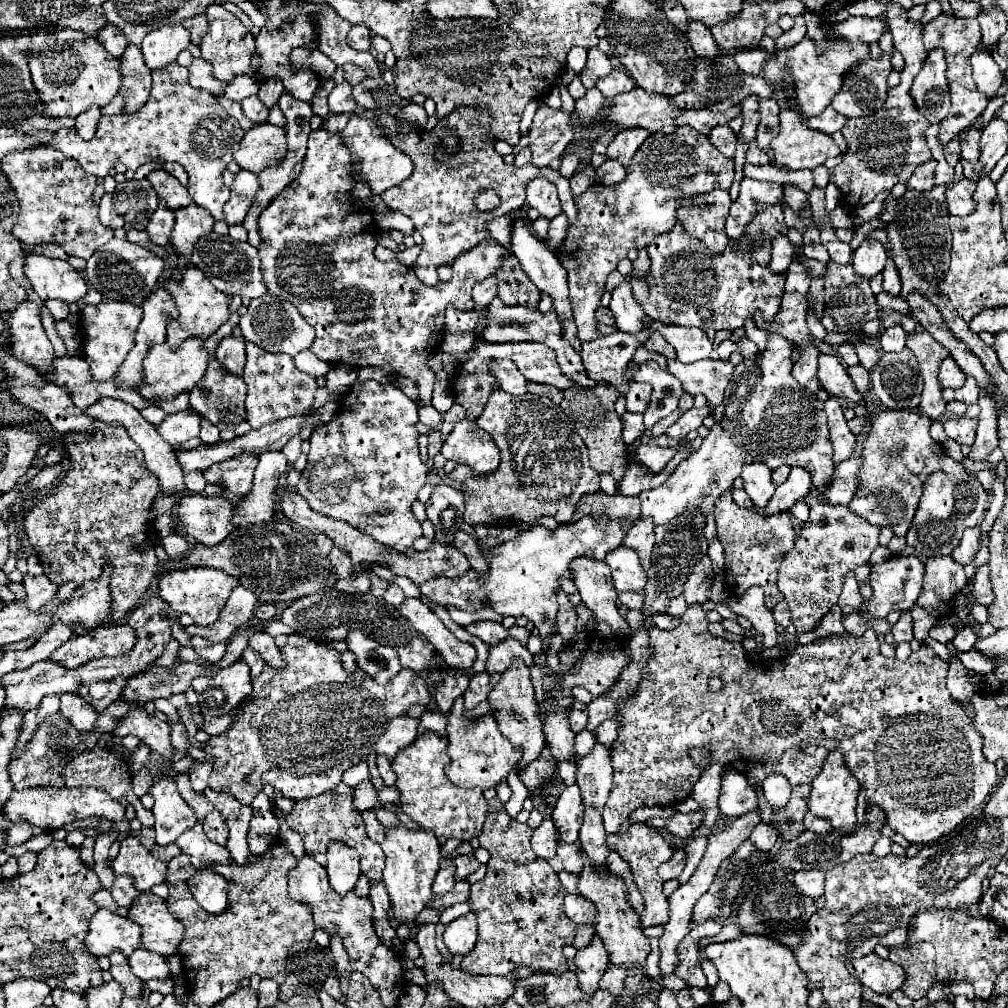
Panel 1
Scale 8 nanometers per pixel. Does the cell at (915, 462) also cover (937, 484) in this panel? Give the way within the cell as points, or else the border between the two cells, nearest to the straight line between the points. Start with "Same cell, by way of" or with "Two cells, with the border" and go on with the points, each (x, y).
Two cells, with the border (905, 537), (914, 520), (914, 515), (923, 493), (924, 481), (927, 481), (932, 473), (938, 471), (959, 478), (964, 478), (967, 472)

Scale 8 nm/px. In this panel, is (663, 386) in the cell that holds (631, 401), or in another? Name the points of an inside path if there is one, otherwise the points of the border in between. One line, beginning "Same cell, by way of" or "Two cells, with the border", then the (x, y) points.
Two cells, with the border (633, 380), (637, 382), (647, 383), (649, 384), (649, 386), (653, 387), (653, 393), (651, 396), (650, 404), (648, 405), (646, 412), (643, 414)

